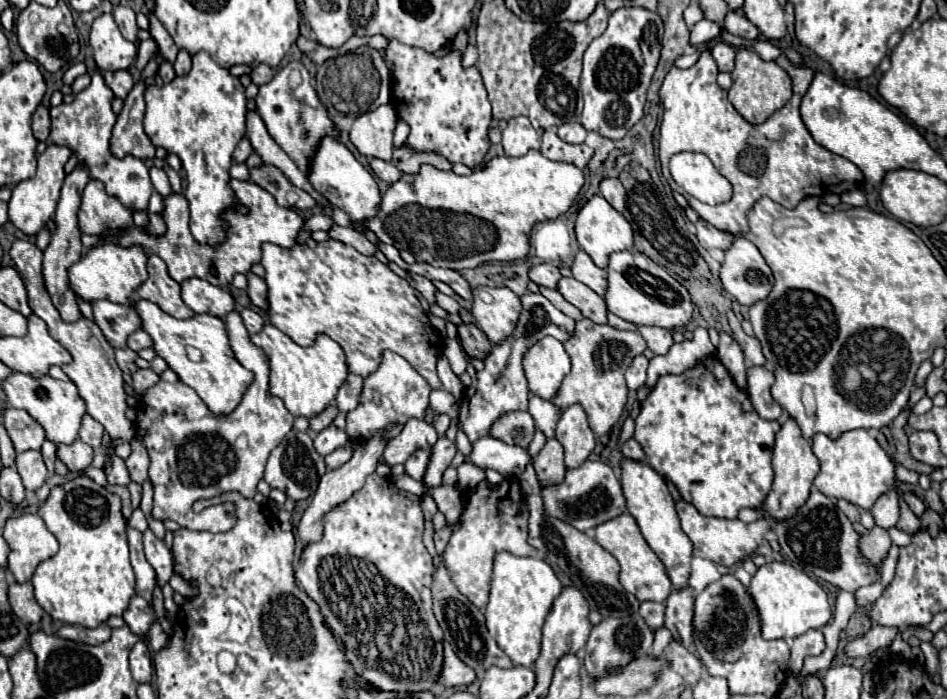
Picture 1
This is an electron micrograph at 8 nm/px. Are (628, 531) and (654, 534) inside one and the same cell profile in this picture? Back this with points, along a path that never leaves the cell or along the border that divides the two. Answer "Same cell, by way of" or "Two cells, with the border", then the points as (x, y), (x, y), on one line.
Two cells, with the border (627, 512), (634, 517), (644, 539), (652, 548), (652, 551), (662, 560), (662, 563), (664, 563), (666, 573), (672, 582), (673, 590)

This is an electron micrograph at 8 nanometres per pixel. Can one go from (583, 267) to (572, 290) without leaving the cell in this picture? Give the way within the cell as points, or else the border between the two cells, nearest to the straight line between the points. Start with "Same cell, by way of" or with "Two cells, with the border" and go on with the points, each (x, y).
Two cells, with the border (573, 276), (578, 281), (584, 283), (584, 285), (590, 287), (594, 293), (604, 298)

